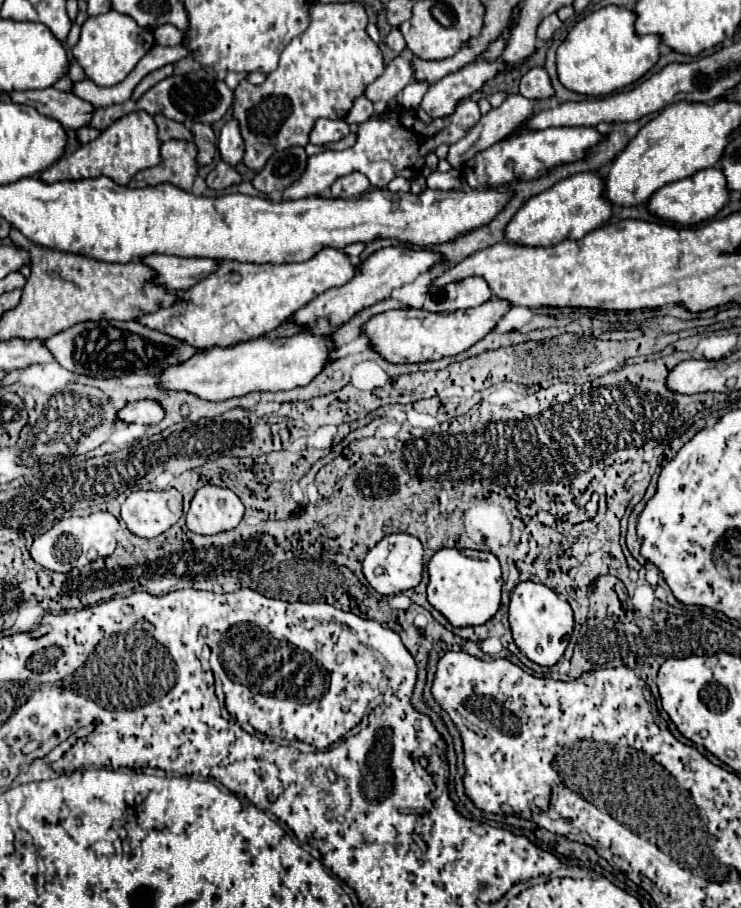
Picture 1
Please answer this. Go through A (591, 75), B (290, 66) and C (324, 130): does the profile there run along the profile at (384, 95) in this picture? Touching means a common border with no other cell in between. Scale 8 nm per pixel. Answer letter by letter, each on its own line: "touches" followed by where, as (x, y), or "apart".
A: apart
B: touches (375, 80)
C: apart

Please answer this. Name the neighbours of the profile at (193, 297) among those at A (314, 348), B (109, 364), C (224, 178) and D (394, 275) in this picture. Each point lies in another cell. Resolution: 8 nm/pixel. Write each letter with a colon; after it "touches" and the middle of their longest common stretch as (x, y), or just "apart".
A: touches (235, 344)
B: touches (167, 334)
C: apart
D: touches (323, 292)

